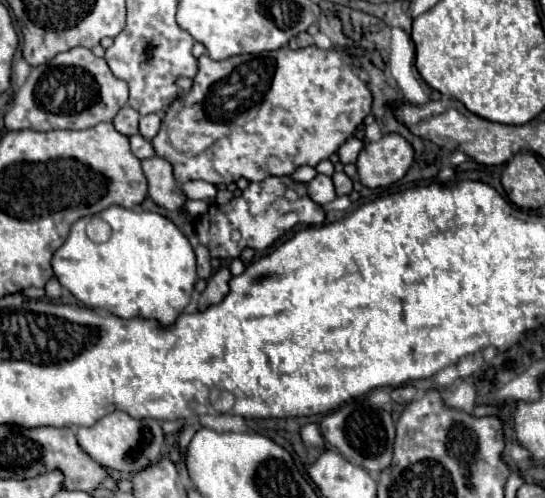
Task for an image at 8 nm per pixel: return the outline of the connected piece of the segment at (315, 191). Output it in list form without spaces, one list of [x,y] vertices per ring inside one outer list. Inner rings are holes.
[[[317,174],[309,184],[307,184],[307,192],[309,192],[309,198],[321,206],[333,202],[337,198],[335,194],[335,186],[331,182],[329,176],[325,174]]]

